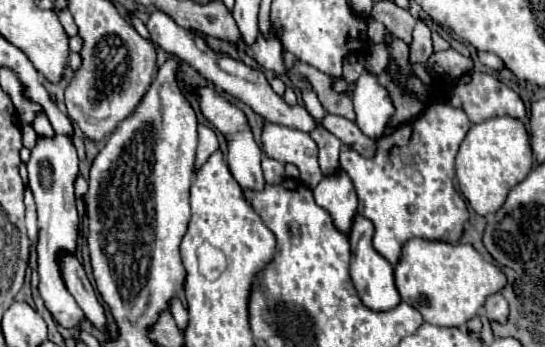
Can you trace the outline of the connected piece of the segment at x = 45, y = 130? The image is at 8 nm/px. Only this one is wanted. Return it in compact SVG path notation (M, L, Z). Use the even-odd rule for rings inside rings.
M42 114L42 118L38 118L38 122L34 122L34 130L36 130L36 134L38 134L40 138L52 138L52 136L56 134L56 132L52 130L46 114Z

